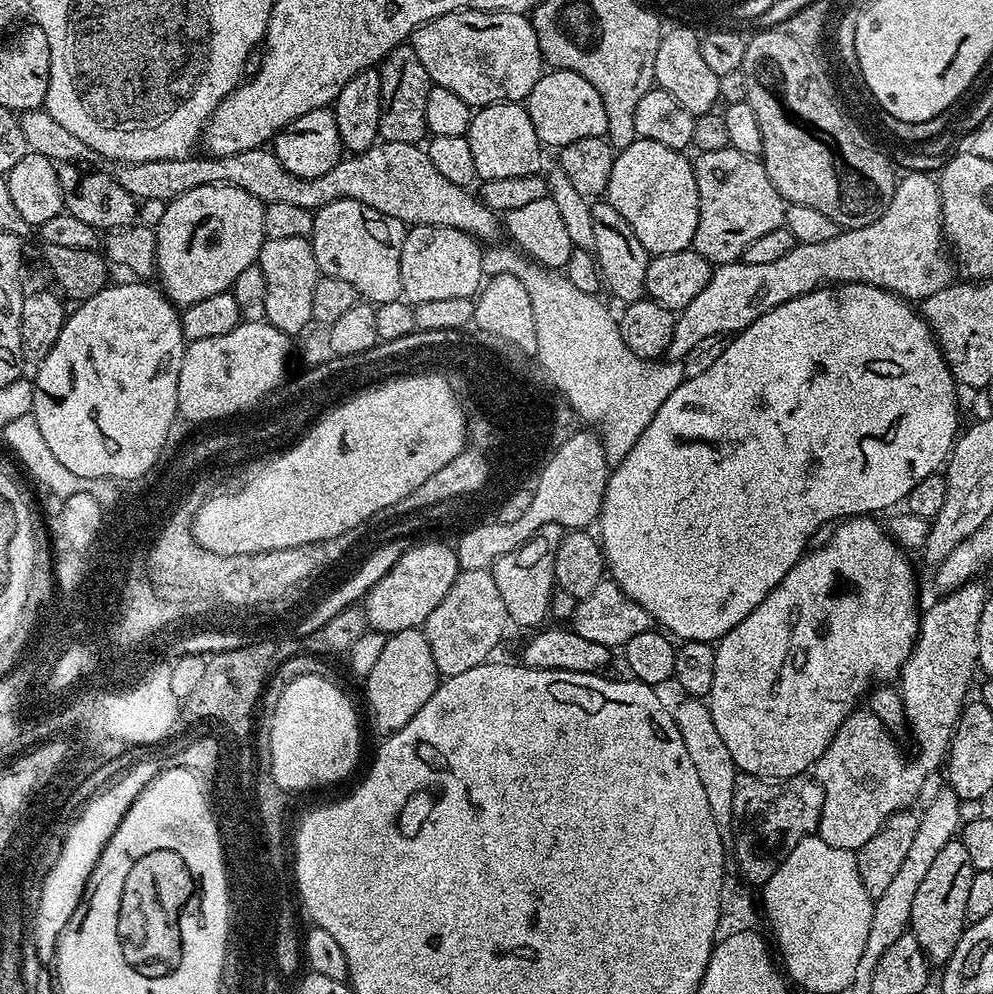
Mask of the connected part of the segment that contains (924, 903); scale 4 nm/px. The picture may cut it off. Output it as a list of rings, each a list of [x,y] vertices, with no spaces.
[[[955,838],[946,842],[946,846],[935,855],[926,878],[922,879],[915,891],[913,905],[910,906],[910,934],[924,951],[929,965],[947,964],[950,954],[954,954],[954,946],[958,946],[958,938],[962,938],[966,927],[966,901],[973,871],[970,854],[963,839]]]

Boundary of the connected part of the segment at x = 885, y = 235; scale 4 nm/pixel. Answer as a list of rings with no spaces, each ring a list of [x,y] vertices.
[[[909,172],[899,177],[894,198],[890,198],[890,206],[886,206],[882,218],[870,222],[870,226],[841,230],[834,238],[830,238],[830,242],[797,244],[790,254],[786,254],[786,258],[777,258],[763,266],[750,266],[743,262],[719,265],[713,271],[710,282],[706,282],[702,294],[698,294],[698,298],[694,298],[694,302],[690,302],[690,306],[683,308],[677,315],[674,338],[670,338],[666,356],[672,362],[683,361],[684,356],[690,354],[698,342],[702,342],[702,338],[741,332],[762,314],[774,310],[774,306],[782,306],[782,302],[790,302],[821,286],[873,284],[888,292],[895,292],[909,302],[919,302],[930,298],[930,294],[938,294],[938,290],[947,288],[953,280],[954,268],[946,255],[944,229],[940,223],[940,190],[937,181],[927,172]]]

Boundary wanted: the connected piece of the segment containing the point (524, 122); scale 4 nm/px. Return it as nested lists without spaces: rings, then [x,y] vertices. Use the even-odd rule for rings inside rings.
[[[523,103],[488,104],[473,111],[468,141],[474,157],[474,170],[483,180],[520,180],[540,168],[542,145]]]

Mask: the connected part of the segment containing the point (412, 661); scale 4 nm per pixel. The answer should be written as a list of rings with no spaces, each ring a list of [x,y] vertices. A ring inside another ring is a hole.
[[[420,628],[391,633],[386,646],[382,646],[378,663],[362,684],[364,696],[368,699],[368,712],[372,715],[373,726],[380,731],[379,735],[390,736],[402,730],[402,726],[406,726],[406,722],[410,722],[410,718],[414,718],[414,714],[418,714],[418,710],[430,702],[441,682],[442,677],[430,654],[430,644],[426,642]]]

